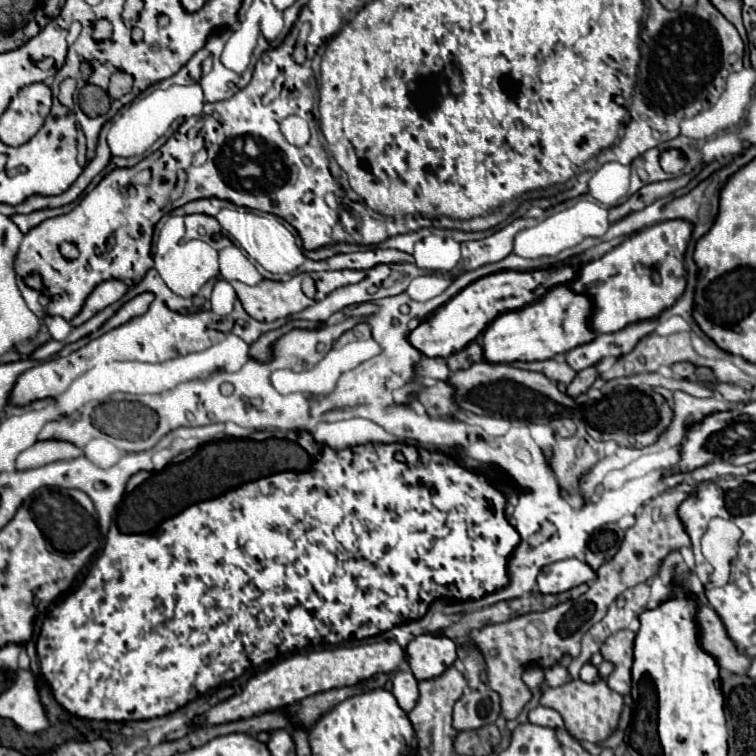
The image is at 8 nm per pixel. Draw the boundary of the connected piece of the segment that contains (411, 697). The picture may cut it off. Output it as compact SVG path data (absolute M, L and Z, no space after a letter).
M407 660L393 673L393 694L405 712L411 712L413 706L417 704L417 698L419 698L417 680L411 674Z

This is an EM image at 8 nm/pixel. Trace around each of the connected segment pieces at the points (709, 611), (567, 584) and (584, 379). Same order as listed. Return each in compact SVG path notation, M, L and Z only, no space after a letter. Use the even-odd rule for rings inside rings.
M699 606L697 622L701 624L701 638L699 638L701 646L719 660L721 670L729 670L735 674L747 674L751 666L751 658L737 650L719 614L711 606Z
M569 558L543 568L537 576L537 586L541 594L561 594L583 582L591 582L595 576L597 574L585 562Z
M589 366L589 368L585 368L585 370L581 370L577 376L575 376L575 380L567 386L567 394L571 396L571 398L575 398L575 396L579 396L579 394L583 394L583 392L587 392L589 390L589 386L595 382L595 378L597 378L597 366Z

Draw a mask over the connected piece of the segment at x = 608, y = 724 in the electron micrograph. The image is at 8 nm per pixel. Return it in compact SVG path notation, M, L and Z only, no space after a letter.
M603 660L599 666L599 672L603 678L595 684L587 684L583 680L571 680L569 684L563 684L557 688L547 686L541 694L541 706L557 710L565 722L565 730L579 742L581 740L587 740L587 742L605 740L617 728L619 716L623 710L623 696L619 696L607 686L607 676L613 672L613 664Z

